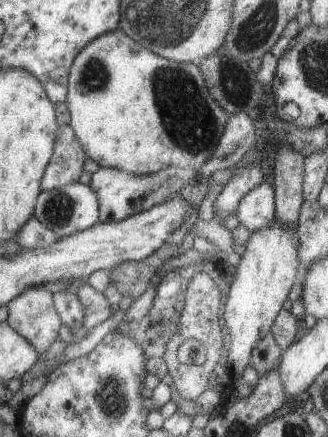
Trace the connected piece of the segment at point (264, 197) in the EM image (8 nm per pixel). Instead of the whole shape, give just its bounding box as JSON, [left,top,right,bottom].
[236,181,276,232]

